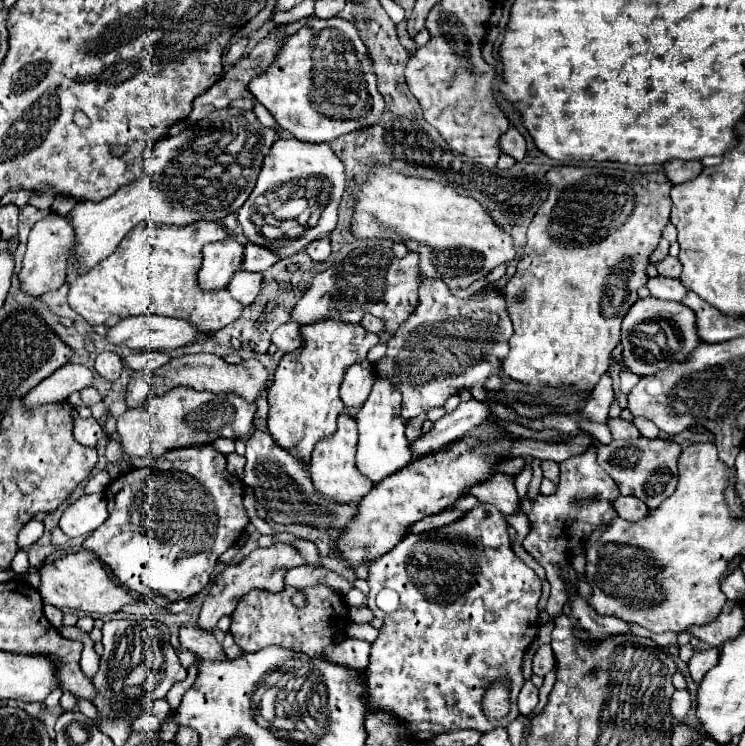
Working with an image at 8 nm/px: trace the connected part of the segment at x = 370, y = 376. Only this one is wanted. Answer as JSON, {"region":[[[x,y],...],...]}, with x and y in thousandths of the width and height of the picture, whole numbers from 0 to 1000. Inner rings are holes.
{"region":[[[494,483],[470,491],[464,496],[464,504],[462,504],[462,512],[456,520],[456,534],[459,534],[462,544],[475,552],[481,547],[486,547],[486,542],[491,539],[491,531],[494,531],[494,512],[502,512],[502,509],[505,509],[505,499]]]}

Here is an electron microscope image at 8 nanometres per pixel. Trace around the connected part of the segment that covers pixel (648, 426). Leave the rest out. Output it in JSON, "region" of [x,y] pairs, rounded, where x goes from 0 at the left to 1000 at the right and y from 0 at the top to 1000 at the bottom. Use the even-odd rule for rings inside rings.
{"region":[[[851,559],[850,567],[859,576],[862,584],[872,588],[885,584],[885,575],[875,564],[864,559]]]}

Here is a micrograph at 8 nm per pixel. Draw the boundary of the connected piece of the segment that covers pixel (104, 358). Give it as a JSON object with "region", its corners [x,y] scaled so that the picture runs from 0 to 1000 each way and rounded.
{"region":[[[137,472],[132,475],[129,480],[129,499],[148,509],[148,512],[156,512],[161,507],[161,499],[164,499],[164,480],[161,475],[156,472]]]}

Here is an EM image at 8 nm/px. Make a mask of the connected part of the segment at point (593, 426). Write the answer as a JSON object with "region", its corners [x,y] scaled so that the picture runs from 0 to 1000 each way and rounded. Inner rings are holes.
{"region":[[[781,566],[781,568],[779,568],[779,574],[781,574],[781,576],[787,576],[792,584],[803,587],[808,595],[819,595],[819,590],[821,590],[821,582],[819,582],[819,576],[816,576],[816,571],[813,571],[813,568]]]}

